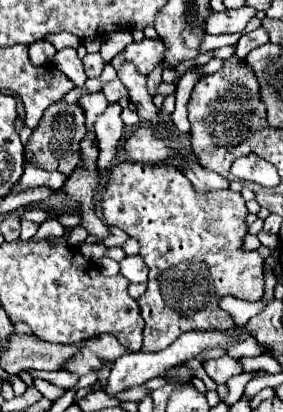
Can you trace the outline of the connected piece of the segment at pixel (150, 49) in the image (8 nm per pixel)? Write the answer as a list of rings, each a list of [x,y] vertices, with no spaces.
[[[145,37],[141,43],[131,43],[131,45],[127,45],[127,47],[111,61],[111,65],[119,71],[121,65],[123,65],[125,61],[129,61],[129,63],[133,63],[133,65],[137,67],[137,71],[139,71],[141,75],[149,75],[149,73],[157,67],[157,63],[161,61],[163,51],[165,51],[163,41],[155,41],[155,39],[147,39],[147,37]]]

